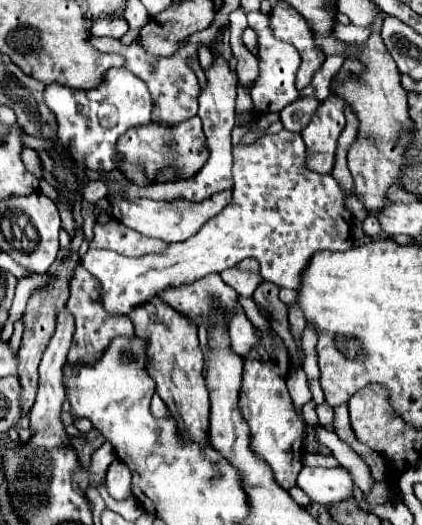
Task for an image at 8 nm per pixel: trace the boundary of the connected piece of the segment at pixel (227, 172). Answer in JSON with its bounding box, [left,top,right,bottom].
[122,58,237,202]

